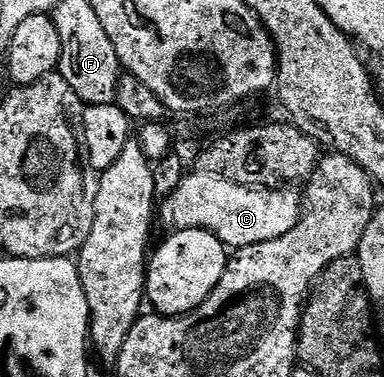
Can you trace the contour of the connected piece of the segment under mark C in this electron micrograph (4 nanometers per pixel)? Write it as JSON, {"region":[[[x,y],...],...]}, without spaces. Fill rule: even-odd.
{"region":[[[200,172],[186,173],[175,192],[164,195],[159,206],[159,222],[170,231],[206,230],[227,248],[263,244],[291,232],[301,217],[303,198],[293,188],[254,188],[231,184]],[[165,202],[165,203],[164,203]]]}

